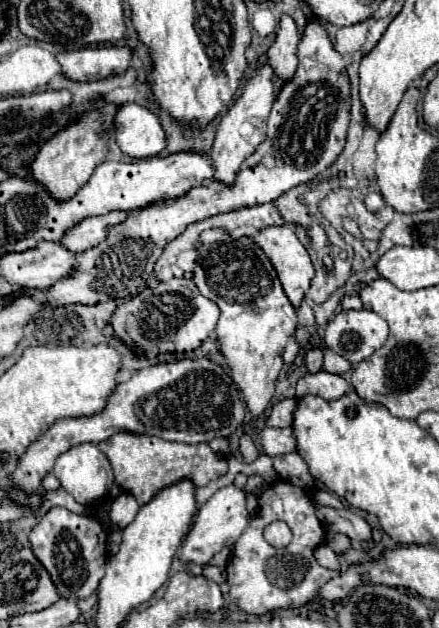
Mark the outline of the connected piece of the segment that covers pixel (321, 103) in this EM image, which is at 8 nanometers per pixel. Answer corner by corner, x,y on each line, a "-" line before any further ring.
316,16
310,18
298,42
298,70
276,96
272,112
276,112
276,118
272,118
268,126
266,150
262,148
256,150
254,158
250,156
240,166
232,186
218,182
218,180
210,180
206,186
192,188
180,198
170,198
170,200
162,200
140,210
132,210
126,222
110,228
108,238
102,244
78,254
78,270
74,270
66,280
60,280
58,284
50,286
46,302
50,306
64,306
64,304
74,304
74,302
98,304
98,302
106,302
114,298
134,296
146,288
146,278
152,274
152,268
158,256
162,254
164,246
176,236
180,236
186,230
186,226
200,222
208,216
222,214
222,212
232,212
232,210
240,210
246,206
272,202
286,190
312,180
314,176
322,174
330,164
334,164
334,160
338,158
346,142
346,130
348,130
348,120
350,120
350,80
346,74
346,62
342,54
334,50
324,24

